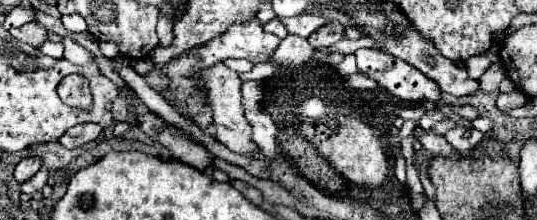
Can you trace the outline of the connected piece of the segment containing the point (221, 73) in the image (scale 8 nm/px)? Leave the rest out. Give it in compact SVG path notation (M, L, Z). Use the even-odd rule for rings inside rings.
M215 64L213 68L203 72L203 84L207 90L207 98L209 104L213 106L213 118L215 118L215 138L225 144L231 152L237 154L245 154L245 156L255 156L259 154L259 146L253 142L253 130L251 124L247 122L245 114L243 114L243 106L241 106L241 80L237 76L237 72L225 68L223 64Z

